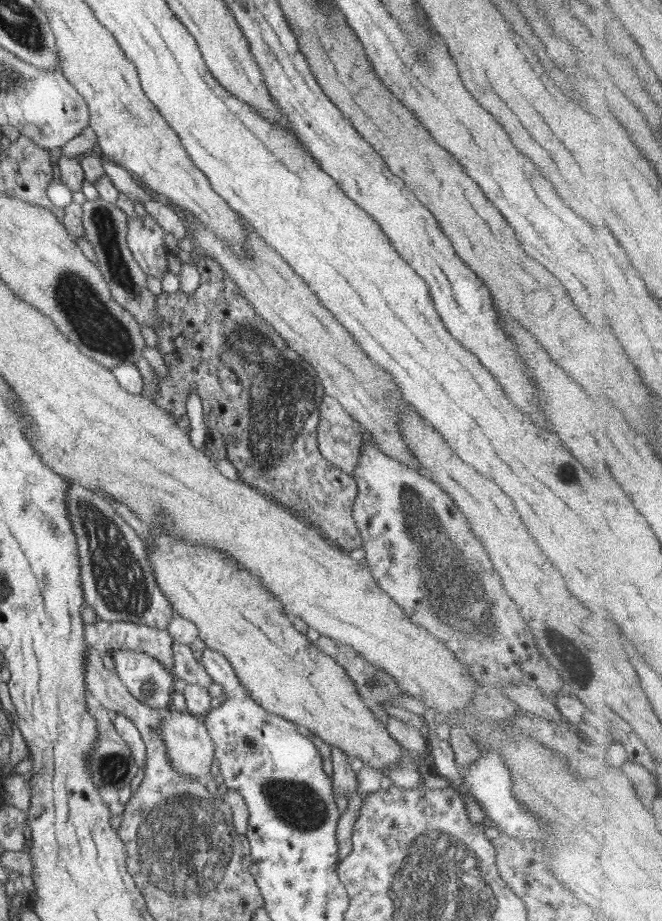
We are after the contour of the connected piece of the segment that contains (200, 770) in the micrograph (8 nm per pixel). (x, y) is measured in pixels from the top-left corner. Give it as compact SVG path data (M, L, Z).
M171 708L164 712L160 721L160 736L166 748L169 764L178 775L188 781L198 781L204 780L211 772L215 749L202 717Z

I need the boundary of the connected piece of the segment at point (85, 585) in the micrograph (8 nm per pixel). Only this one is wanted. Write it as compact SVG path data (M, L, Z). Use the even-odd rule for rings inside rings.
M74 482L70 484L70 489L66 493L66 512L70 516L68 520L76 534L75 540L82 572L80 584L82 584L82 594L86 604L94 608L94 612L102 621L136 622L136 624L146 624L146 626L167 630L176 612L170 599L162 593L162 589L156 583L156 575L150 565L149 548L146 542L107 501L80 484Z

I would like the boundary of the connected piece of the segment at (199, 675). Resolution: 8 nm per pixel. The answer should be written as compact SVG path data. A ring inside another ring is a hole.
M178 642L173 643L174 651L174 673L175 678L181 677L183 680L190 682L198 682L202 687L209 688L211 685L210 676L194 658L194 651L187 644Z

